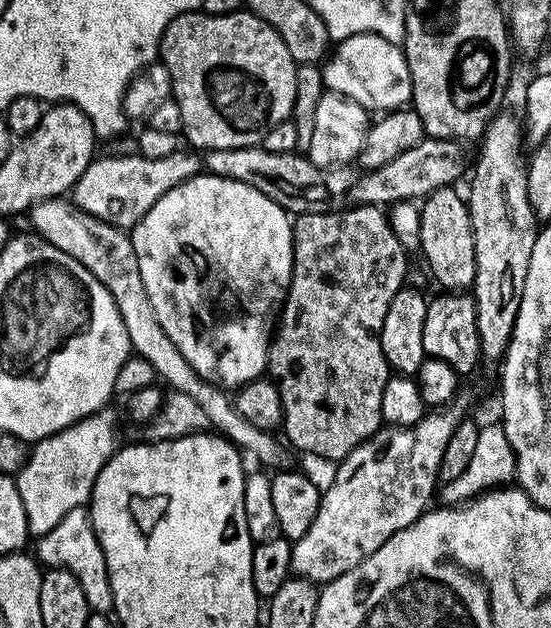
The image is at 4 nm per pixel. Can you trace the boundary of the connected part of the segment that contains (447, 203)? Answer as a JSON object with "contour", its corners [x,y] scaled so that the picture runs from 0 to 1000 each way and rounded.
{"contour":[[[820,298],[795,301],[768,318],[762,336],[762,393],[784,438],[800,451],[800,459],[835,467],[855,459],[864,439],[864,398],[860,365],[849,338],[849,325]]]}

